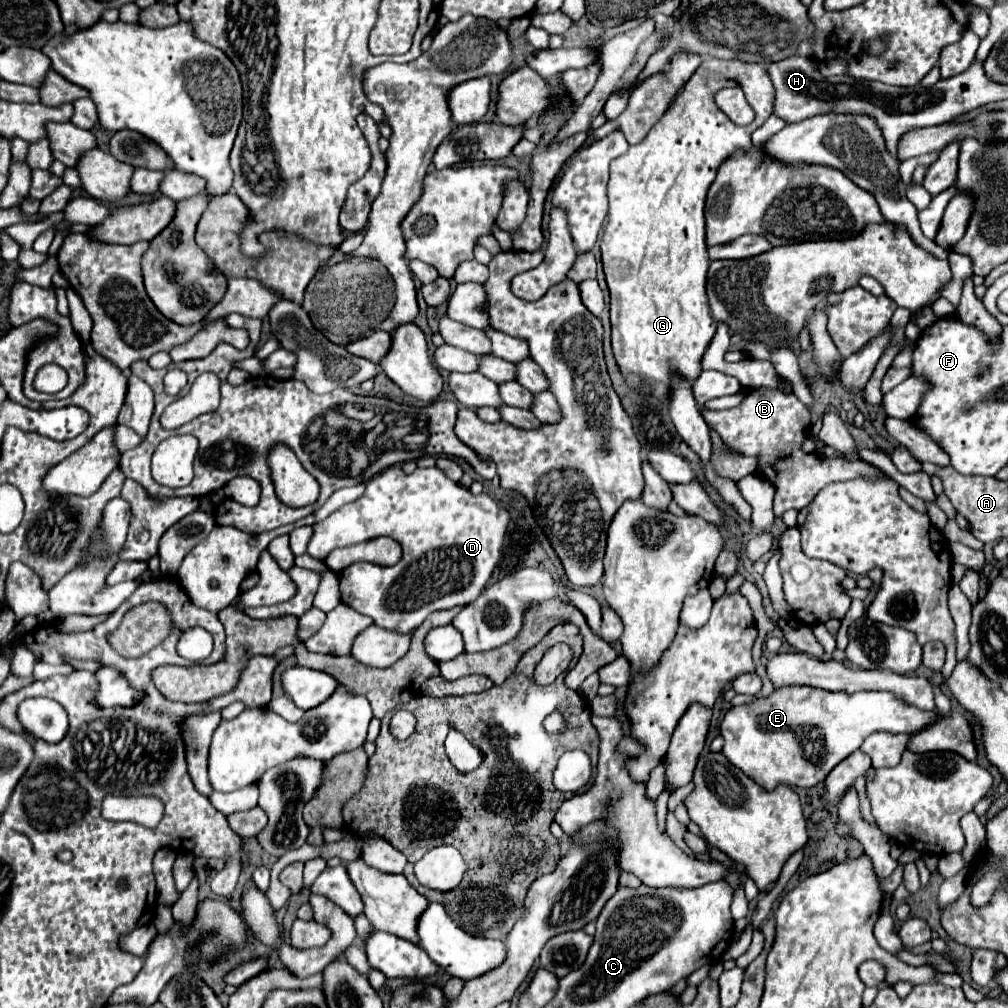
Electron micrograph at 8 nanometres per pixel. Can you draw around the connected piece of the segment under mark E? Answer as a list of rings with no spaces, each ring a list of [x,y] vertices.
[[[809,686],[785,689],[768,698],[758,696],[752,704],[734,706],[722,720],[724,756],[766,790],[778,784],[812,788],[824,782],[828,772],[858,750],[872,732],[918,734],[944,714],[938,708],[916,708],[892,692],[832,694]]]

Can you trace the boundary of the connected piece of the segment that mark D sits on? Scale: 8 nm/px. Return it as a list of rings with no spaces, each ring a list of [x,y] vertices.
[[[390,466],[390,468],[386,468],[384,472],[376,474],[376,476],[366,484],[366,490],[364,490],[364,494],[362,494],[358,500],[354,500],[354,502],[350,502],[350,504],[344,504],[342,508],[338,508],[336,512],[332,512],[326,520],[322,520],[320,524],[314,526],[314,536],[312,536],[308,554],[310,554],[312,558],[316,558],[316,560],[323,561],[334,548],[338,548],[338,546],[350,546],[348,542],[342,544],[342,540],[356,540],[356,542],[352,542],[352,544],[358,544],[358,542],[366,542],[368,538],[390,536],[390,538],[394,538],[396,542],[400,542],[400,546],[402,546],[402,560],[400,560],[398,564],[394,564],[394,566],[378,566],[378,564],[370,564],[370,562],[356,562],[356,564],[350,564],[348,568],[344,568],[344,570],[340,572],[340,594],[342,594],[342,602],[344,602],[344,604],[348,604],[350,608],[354,608],[354,610],[360,612],[360,614],[372,616],[378,626],[392,628],[392,630],[396,630],[396,632],[412,632],[414,628],[418,628],[418,626],[426,620],[428,614],[436,612],[436,610],[448,610],[448,608],[452,608],[452,606],[466,606],[466,604],[474,602],[474,600],[480,596],[480,592],[484,590],[486,582],[490,580],[490,576],[492,576],[492,572],[494,572],[494,568],[496,568],[496,564],[498,564],[498,560],[500,560],[500,550],[502,550],[502,542],[504,542],[508,524],[510,524],[510,512],[508,512],[506,508],[500,508],[492,496],[488,496],[488,494],[484,494],[484,492],[474,496],[466,486],[462,486],[462,484],[450,480],[450,478],[448,478],[440,468],[436,468],[436,466],[434,466],[434,468],[416,468],[412,474],[404,474],[400,466]]]

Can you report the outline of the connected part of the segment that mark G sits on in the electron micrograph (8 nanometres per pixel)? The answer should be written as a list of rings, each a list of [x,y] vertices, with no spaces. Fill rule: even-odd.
[[[704,58],[698,70],[692,74],[692,78],[680,90],[678,100],[674,100],[674,104],[664,112],[664,116],[652,126],[648,136],[640,144],[630,146],[628,152],[624,152],[610,164],[610,210],[600,250],[606,282],[610,288],[614,358],[630,386],[654,386],[652,394],[664,400],[668,396],[670,376],[676,370],[688,380],[696,380],[696,376],[700,376],[702,354],[706,352],[716,332],[716,322],[710,316],[706,298],[706,272],[710,266],[704,224],[706,192],[714,182],[718,166],[738,148],[750,148],[750,134],[758,126],[762,126],[770,114],[772,80],[764,66],[740,60]],[[726,86],[742,88],[746,100],[756,112],[752,124],[738,126],[716,106],[714,96],[720,88]]]

